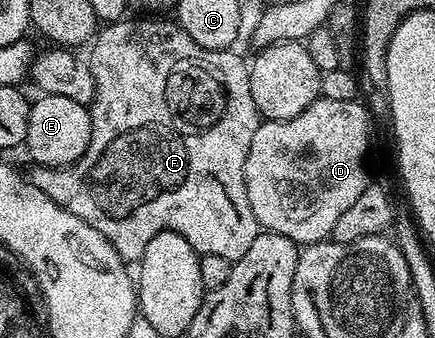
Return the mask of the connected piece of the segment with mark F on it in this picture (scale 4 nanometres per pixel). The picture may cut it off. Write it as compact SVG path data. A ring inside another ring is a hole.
M124 18L114 22L107 22L98 29L93 43L90 45L91 56L89 63L93 82L95 83L95 99L89 105L91 114L91 141L83 157L75 164L68 164L65 168L32 167L29 179L37 190L49 194L53 202L69 210L77 218L89 222L97 234L101 234L117 250L117 254L125 262L137 262L145 254L145 246L157 234L162 232L176 232L193 246L193 250L200 254L217 254L221 258L232 262L239 260L245 250L249 250L253 238L257 238L261 231L257 218L253 214L253 206L249 206L249 194L245 190L245 158L249 154L249 142L253 142L253 134L257 134L257 126L261 117L257 106L253 102L251 93L251 73L248 61L242 60L235 50L205 50L185 34L174 19L168 18L139 18L130 20Z

